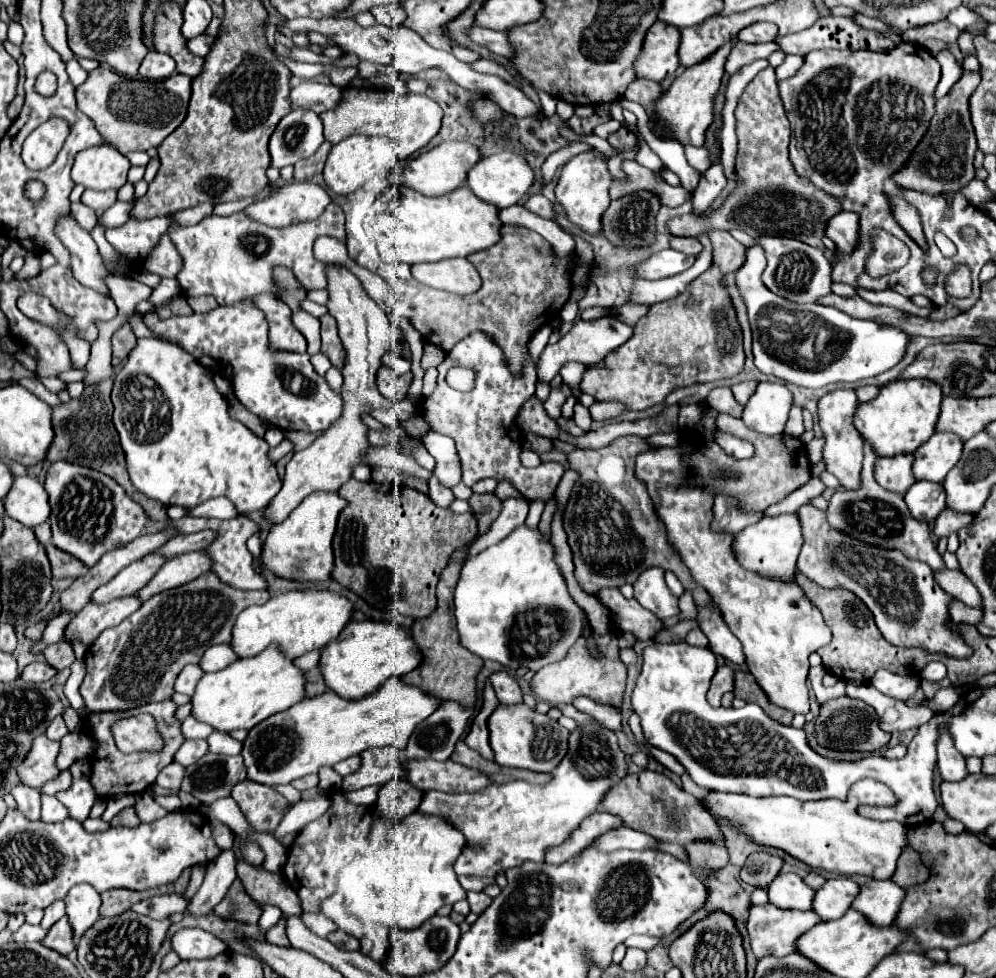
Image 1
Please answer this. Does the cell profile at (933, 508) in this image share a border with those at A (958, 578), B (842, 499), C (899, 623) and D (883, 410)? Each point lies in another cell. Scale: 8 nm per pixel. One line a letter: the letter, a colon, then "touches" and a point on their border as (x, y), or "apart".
A: apart
B: touches (911, 512)
C: apart
D: apart

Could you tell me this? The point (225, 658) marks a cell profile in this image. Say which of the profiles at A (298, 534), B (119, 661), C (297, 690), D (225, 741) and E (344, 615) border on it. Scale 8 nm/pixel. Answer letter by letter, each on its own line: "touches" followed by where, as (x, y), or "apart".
A: apart
B: touches (210, 647)
C: touches (223, 667)
D: apart
E: touches (234, 651)

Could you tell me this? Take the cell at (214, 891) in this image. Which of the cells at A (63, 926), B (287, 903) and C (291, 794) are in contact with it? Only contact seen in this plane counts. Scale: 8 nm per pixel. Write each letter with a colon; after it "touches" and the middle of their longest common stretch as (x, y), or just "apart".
A: apart
B: touches (235, 869)
C: apart

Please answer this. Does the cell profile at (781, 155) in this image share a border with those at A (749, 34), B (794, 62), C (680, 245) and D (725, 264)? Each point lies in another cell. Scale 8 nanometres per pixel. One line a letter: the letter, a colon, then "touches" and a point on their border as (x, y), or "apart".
A: apart
B: touches (775, 76)
C: touches (684, 237)
D: touches (718, 229)

